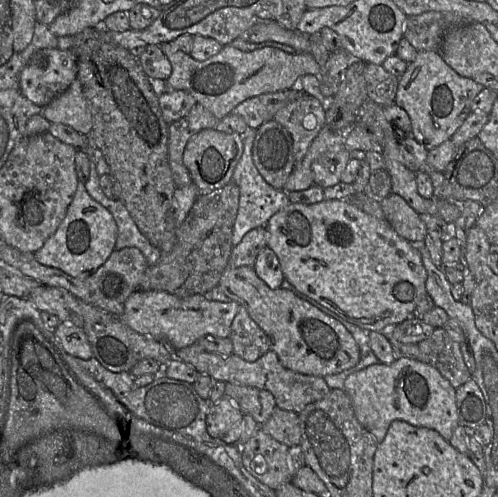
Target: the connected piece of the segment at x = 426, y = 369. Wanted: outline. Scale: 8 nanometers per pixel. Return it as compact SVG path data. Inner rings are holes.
M399 358L392 364L370 365L350 374L345 379L344 391L351 400L357 420L378 443L383 441L395 420L433 429L447 442L459 425L456 389L436 368L419 360Z

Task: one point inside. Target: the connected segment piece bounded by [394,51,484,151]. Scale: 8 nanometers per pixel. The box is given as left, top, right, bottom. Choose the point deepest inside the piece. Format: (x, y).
(437, 100)

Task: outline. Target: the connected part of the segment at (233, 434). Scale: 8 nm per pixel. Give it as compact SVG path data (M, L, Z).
M224 395L215 403L210 403L210 408L206 417L206 429L210 436L220 439L226 443L240 443L243 432L243 413Z

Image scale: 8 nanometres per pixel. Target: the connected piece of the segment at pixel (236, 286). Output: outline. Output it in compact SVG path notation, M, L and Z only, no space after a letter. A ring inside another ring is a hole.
M228 266L223 272L218 288L230 299L244 306L250 317L259 325L270 339L273 350L286 368L308 375L324 377L350 369L360 361L360 349L352 334L336 319L322 312L310 302L298 297L283 287L276 289L268 286L250 266Z

